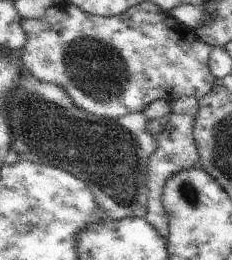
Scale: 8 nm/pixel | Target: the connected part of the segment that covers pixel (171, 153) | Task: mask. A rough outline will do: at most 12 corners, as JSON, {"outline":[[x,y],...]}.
{"outline":[[194,118],[149,122],[157,147],[147,160],[145,219],[166,241],[165,182],[199,164]]}

